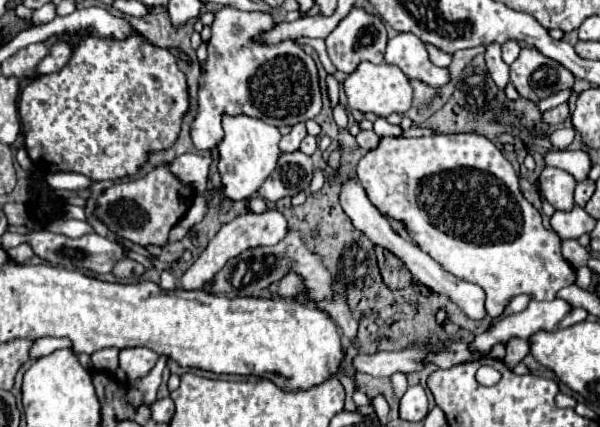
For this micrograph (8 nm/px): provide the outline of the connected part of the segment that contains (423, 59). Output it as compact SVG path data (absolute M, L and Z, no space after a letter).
M398 34L388 40L386 62L398 66L410 80L420 80L432 88L440 88L450 82L448 68L434 66L428 58L426 44L414 34Z

